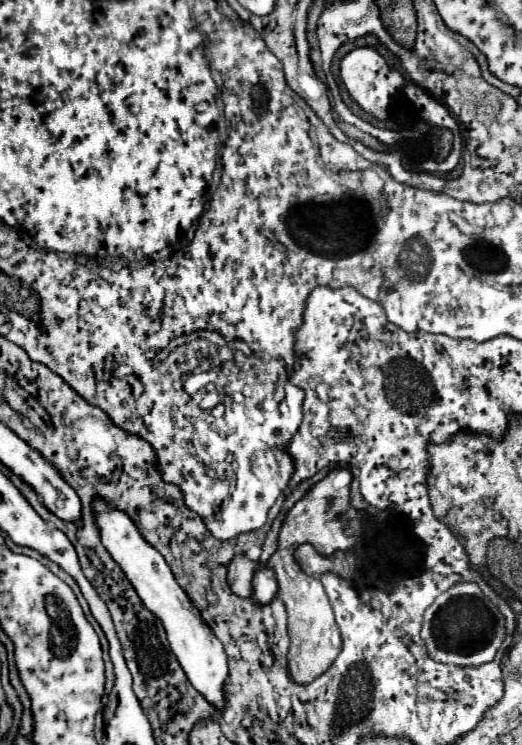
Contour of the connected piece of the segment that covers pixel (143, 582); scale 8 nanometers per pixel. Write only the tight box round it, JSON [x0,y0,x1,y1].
[92,499,228,711]

